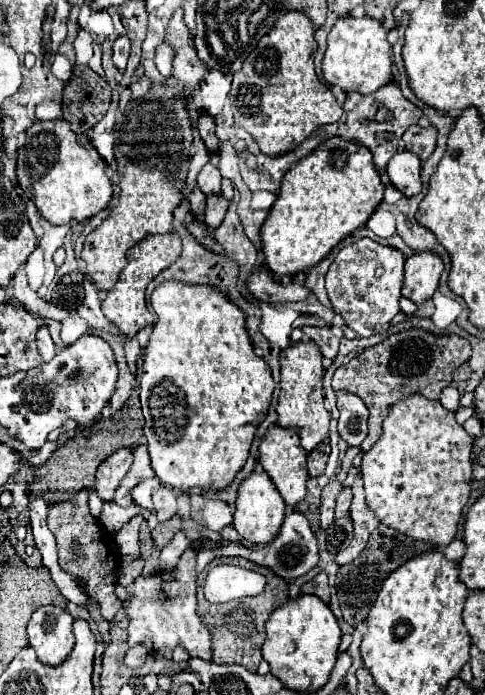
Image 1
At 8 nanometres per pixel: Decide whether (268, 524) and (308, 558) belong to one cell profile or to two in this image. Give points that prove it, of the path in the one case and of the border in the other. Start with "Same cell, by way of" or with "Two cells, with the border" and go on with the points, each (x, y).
Two cells, with the border (244, 543), (248, 544), (248, 546), (261, 546), (272, 542), (278, 535), (278, 532), (280, 532), (286, 512), (288, 511)

